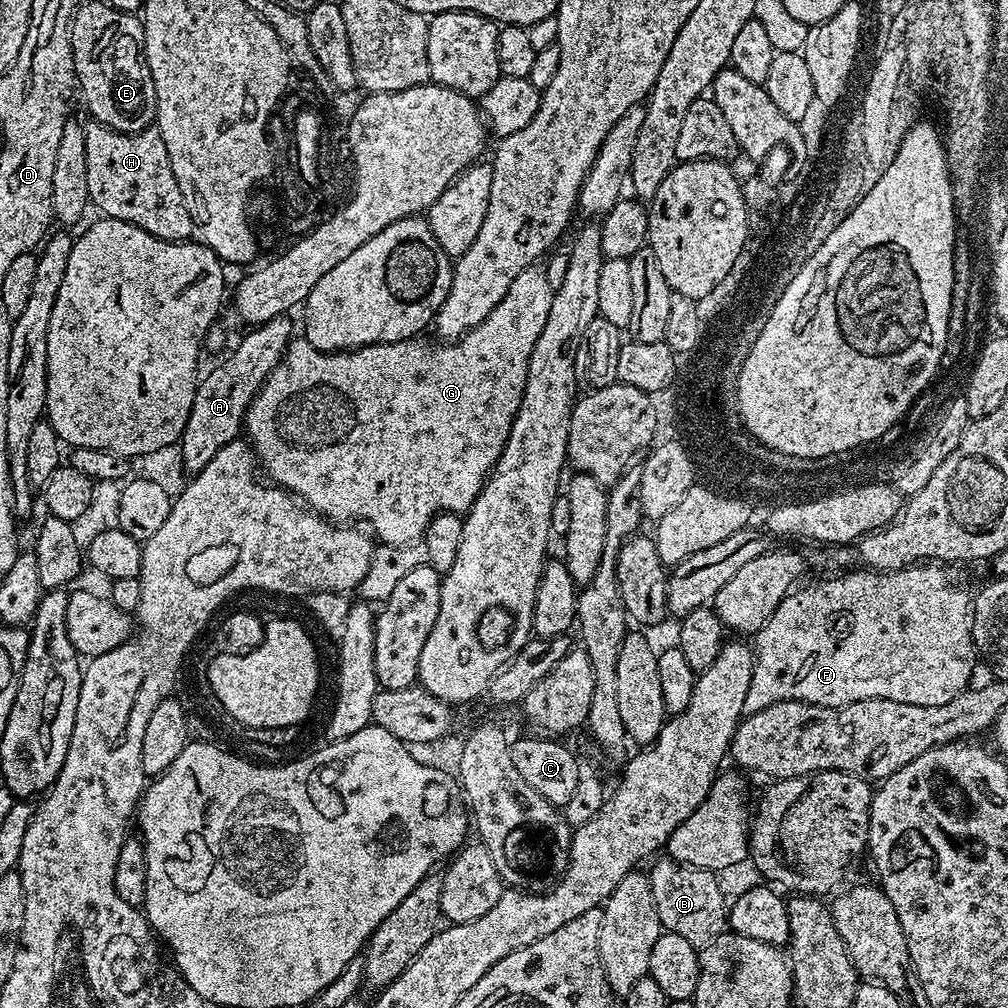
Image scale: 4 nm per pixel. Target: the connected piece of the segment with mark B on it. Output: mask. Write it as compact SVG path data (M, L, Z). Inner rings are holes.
M671 858L663 859L647 873L661 929L686 938L697 950L702 949L726 932L726 900L724 904L724 892L716 881L717 873L706 868L690 868Z

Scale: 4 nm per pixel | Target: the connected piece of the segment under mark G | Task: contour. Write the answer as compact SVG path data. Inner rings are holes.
M537 262L526 266L526 270L522 270L522 274L514 278L514 282L510 282L506 298L502 298L502 302L498 302L498 306L490 310L490 314L483 322L474 326L460 339L451 342L435 344L432 340L424 340L425 338L413 338L399 340L393 344L367 344L365 348L342 352L323 352L314 347L307 338L293 339L280 367L273 370L267 382L261 386L260 393L254 398L247 414L244 415L243 431L246 433L247 443L251 444L256 454L259 467L263 471L264 468L268 471L267 479L273 485L295 494L311 511L323 516L325 520L333 522L365 520L369 524L367 527L371 535L380 544L406 546L423 541L426 526L430 526L430 522L440 512L467 513L484 488L484 481L495 468L508 441L510 426L518 414L518 406L524 397L530 354L534 354L538 334L542 334L542 326L546 326L553 291L550 282L546 282L543 263Z

